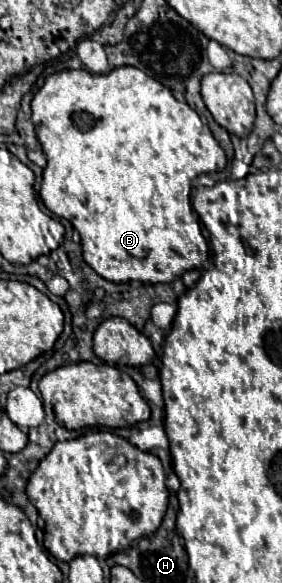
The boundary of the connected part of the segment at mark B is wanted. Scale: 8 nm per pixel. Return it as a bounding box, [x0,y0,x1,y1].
[31,66,227,284]

